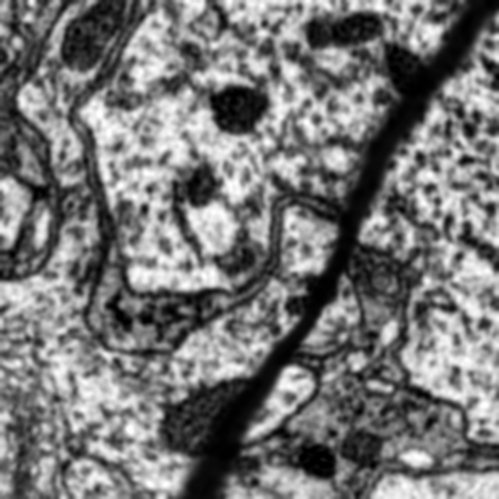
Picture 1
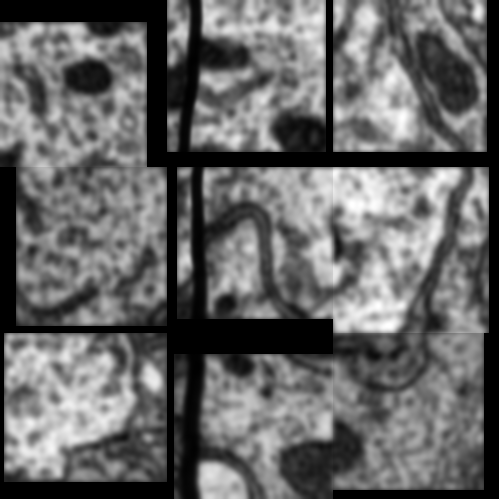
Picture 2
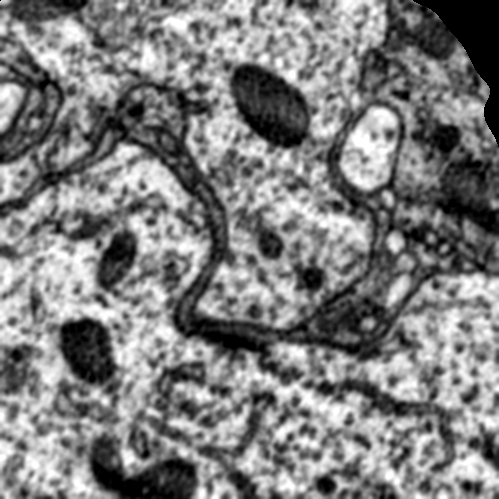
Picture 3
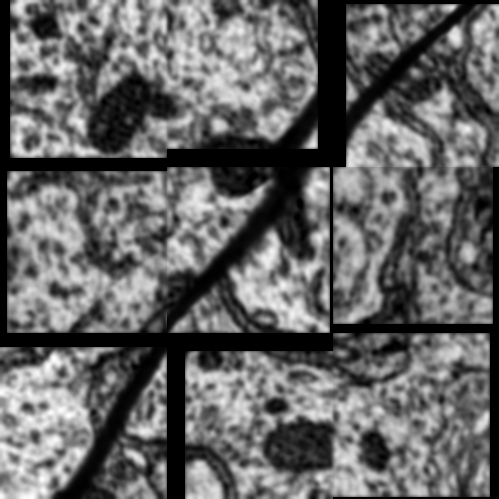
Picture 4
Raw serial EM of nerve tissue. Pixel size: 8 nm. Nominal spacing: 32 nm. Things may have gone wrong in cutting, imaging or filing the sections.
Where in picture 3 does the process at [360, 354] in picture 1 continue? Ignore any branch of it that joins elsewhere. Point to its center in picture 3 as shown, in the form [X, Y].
[396, 244]

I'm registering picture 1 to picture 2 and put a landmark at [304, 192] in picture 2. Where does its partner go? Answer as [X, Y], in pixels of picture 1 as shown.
[242, 163]

